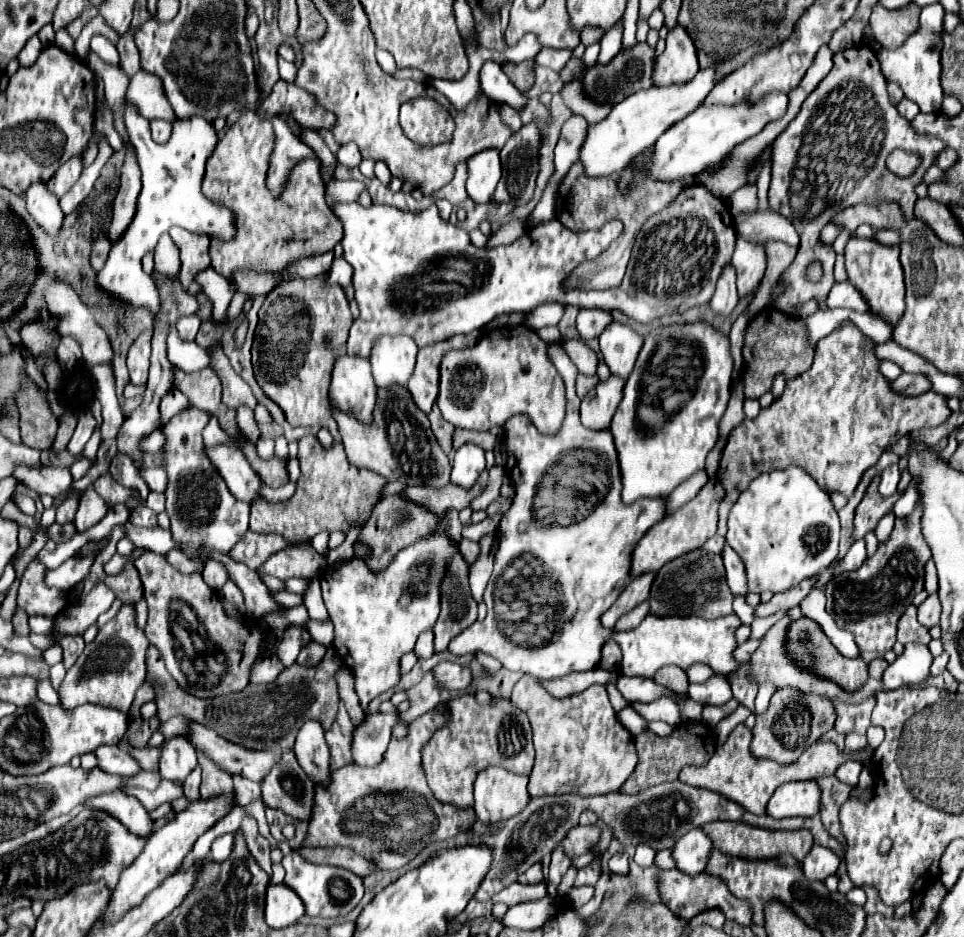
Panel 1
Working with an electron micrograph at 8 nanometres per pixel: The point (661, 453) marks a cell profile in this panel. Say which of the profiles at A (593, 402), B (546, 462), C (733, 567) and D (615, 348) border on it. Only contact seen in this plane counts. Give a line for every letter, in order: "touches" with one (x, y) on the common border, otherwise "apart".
A: touches (618, 405)
B: touches (620, 476)
C: apart
D: touches (636, 359)

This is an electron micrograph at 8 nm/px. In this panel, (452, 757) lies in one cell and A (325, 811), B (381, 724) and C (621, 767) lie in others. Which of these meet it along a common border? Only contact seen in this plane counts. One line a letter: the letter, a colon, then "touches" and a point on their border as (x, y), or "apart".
A: touches (424, 768)
B: apart
C: touches (531, 732)

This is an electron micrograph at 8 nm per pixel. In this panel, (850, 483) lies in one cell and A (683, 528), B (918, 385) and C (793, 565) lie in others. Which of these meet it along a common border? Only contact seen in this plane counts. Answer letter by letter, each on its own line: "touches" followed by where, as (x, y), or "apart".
A: touches (720, 501)
B: touches (907, 394)
C: touches (769, 471)

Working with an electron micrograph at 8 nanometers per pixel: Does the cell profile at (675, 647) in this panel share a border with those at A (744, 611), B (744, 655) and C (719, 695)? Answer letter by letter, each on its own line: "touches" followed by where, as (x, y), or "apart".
A: touches (738, 617)
B: touches (735, 657)
C: touches (721, 673)

